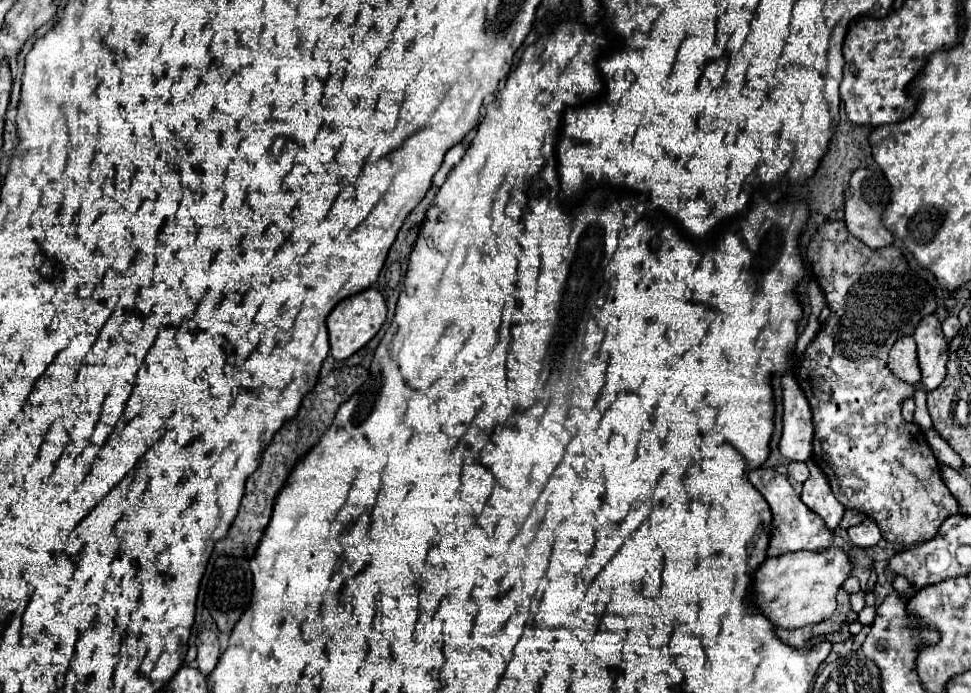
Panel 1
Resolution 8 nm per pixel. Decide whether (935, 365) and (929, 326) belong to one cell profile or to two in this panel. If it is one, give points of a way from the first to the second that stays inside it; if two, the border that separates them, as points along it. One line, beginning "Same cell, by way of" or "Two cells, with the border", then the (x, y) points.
Same cell, by way of (934, 346)

